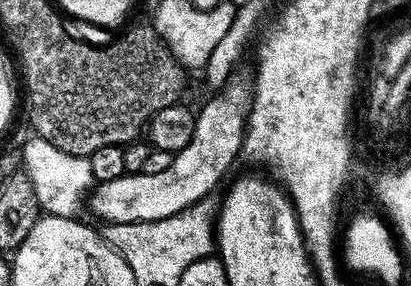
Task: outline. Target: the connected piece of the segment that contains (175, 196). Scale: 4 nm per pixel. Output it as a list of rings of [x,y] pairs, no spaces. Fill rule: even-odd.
[[[227,83],[196,115],[194,136],[186,148],[174,154],[170,168],[153,175],[129,174],[109,182],[101,182],[91,191],[92,210],[101,218],[101,223],[157,222],[166,220],[187,206],[203,201],[208,193],[224,178],[232,166],[236,154],[241,153],[244,144],[244,127],[248,124],[248,109],[252,106],[252,91],[249,83]]]

